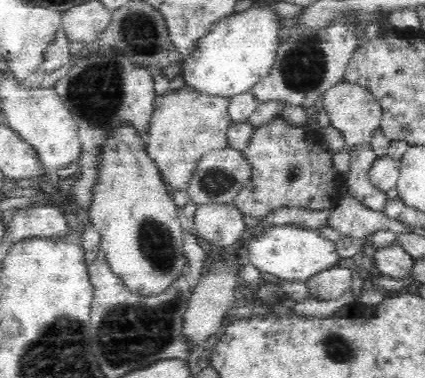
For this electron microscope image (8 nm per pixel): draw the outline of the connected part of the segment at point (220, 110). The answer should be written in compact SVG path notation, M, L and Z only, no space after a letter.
M187 83L154 98L154 107L144 131L146 147L165 182L175 190L184 190L184 184L200 156L227 146L226 132L233 121L229 104L229 95L205 93Z

